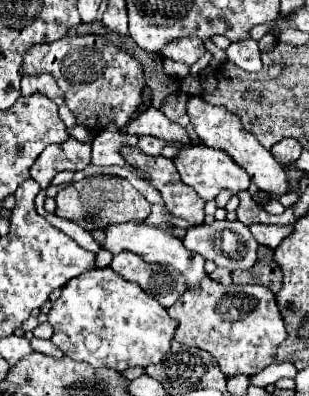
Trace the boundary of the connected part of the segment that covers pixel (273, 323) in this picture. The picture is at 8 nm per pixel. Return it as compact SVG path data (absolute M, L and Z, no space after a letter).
M206 277L202 287L186 291L168 313L180 323L174 339L188 347L208 351L226 377L256 375L274 363L278 345L286 339L284 321L276 307L276 297L258 285L222 285Z

